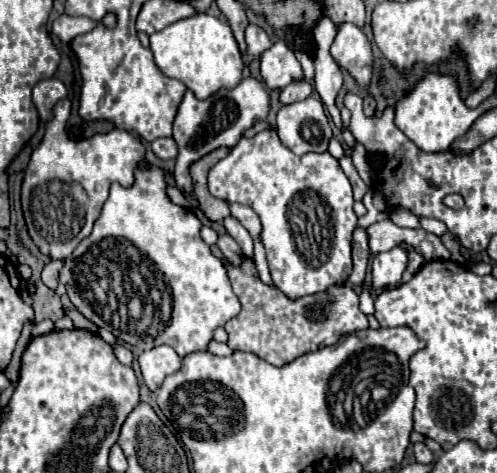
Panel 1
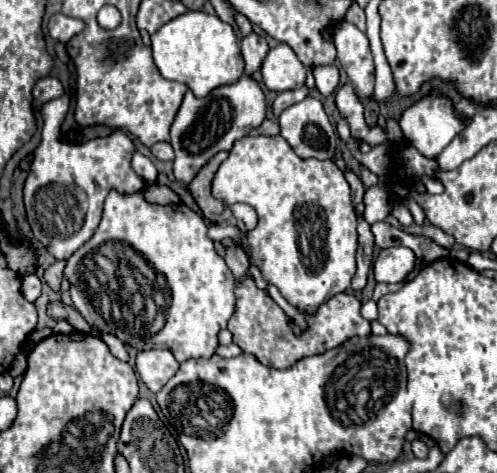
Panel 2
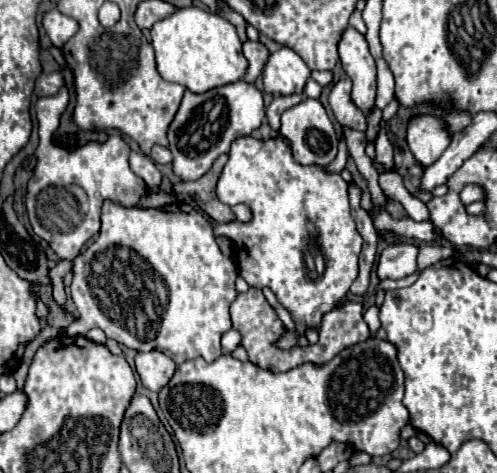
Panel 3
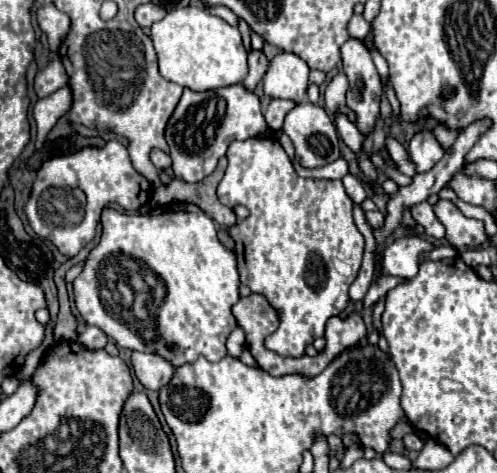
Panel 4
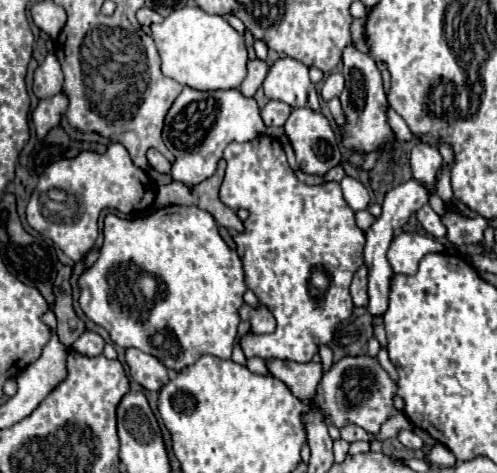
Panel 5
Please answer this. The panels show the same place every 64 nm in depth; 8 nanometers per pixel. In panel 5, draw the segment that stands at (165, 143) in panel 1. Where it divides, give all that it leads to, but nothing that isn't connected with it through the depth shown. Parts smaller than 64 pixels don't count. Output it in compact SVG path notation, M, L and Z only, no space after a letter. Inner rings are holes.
M150 148L148 150L148 154L146 154L146 158L148 158L148 164L156 170L156 172L162 172L162 174L168 174L170 172L170 162L158 152L158 150L154 150L154 148Z

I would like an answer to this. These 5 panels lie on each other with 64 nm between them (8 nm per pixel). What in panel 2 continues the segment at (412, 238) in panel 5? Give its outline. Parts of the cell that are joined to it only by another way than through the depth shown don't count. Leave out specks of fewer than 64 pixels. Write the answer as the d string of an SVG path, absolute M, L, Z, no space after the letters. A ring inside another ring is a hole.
M390 246L384 248L374 262L376 282L400 282L404 280L416 264L416 256L410 248Z

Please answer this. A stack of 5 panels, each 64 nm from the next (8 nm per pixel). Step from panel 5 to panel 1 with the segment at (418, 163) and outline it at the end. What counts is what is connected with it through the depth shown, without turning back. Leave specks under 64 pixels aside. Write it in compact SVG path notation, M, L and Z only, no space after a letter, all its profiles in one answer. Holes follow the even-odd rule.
M428 74L424 76L414 90L398 102L396 106L396 126L424 152L444 152L450 148L454 138L464 136L472 122L478 118L478 110L470 110L454 84L452 76Z

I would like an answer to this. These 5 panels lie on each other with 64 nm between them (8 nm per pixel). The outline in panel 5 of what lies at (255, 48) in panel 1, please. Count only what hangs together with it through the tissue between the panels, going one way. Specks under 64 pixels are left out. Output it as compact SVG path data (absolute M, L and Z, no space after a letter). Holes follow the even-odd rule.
M252 60L252 62L248 62L248 74L246 74L246 78L244 78L242 86L240 86L240 92L242 92L244 96L248 96L248 98L254 96L256 90L262 86L264 78L266 78L266 72L268 72L266 62L262 62L262 60Z

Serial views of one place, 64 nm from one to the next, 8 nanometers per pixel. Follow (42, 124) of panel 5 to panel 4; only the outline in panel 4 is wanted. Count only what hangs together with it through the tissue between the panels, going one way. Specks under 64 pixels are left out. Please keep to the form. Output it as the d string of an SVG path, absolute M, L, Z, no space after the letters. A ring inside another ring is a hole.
M64 86L58 92L50 94L48 98L42 98L36 102L34 106L34 120L38 126L38 136L36 136L36 144L42 146L44 138L48 136L48 132L54 128L54 124L58 122L58 118L68 112L72 102L72 94L70 88Z

